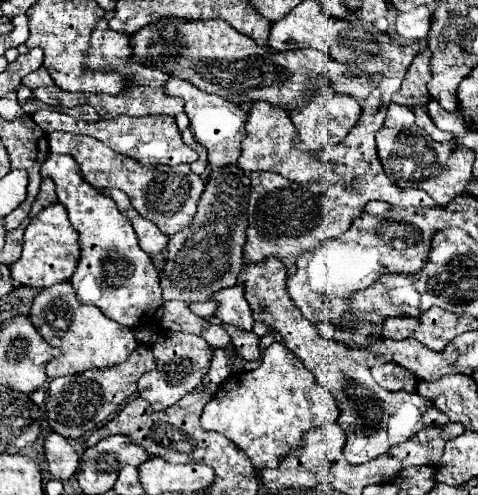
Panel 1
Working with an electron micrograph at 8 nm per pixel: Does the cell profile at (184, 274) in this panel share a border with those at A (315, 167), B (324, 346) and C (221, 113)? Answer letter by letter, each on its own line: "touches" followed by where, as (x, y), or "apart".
A: touches (241, 168)
B: touches (239, 273)
C: touches (224, 165)

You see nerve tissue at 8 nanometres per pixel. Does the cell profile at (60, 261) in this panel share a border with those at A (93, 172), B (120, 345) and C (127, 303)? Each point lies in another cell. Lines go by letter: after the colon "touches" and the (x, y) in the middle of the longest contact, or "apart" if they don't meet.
A: apart
B: touches (55, 283)
C: touches (76, 232)

